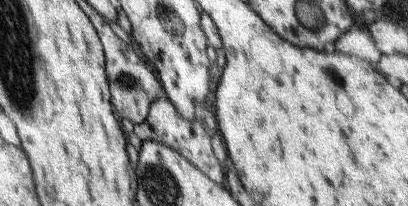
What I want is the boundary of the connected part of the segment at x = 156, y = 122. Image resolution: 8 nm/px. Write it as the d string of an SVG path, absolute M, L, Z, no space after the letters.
M168 94L160 98L159 101L152 106L148 121L136 125L136 132L146 141L162 142L172 149L178 150L205 174L210 175L215 182L220 182L222 186L228 186L228 178L226 178L224 166L222 166L220 158L218 158L216 152L214 152L212 134L210 134L210 129L207 127L207 124L205 122L192 121L184 118L184 116L178 112L175 103L168 98Z

